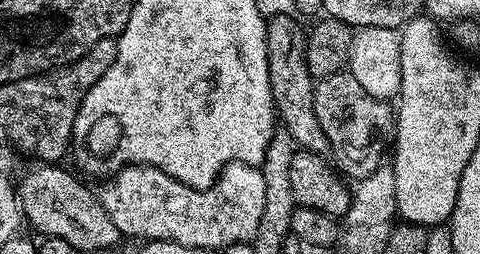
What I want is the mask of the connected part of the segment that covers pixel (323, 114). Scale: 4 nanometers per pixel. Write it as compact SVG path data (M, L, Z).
M349 72L330 74L316 81L313 112L317 116L317 124L321 124L321 132L325 132L334 165L348 179L364 178L369 176L369 172L377 172L377 168L384 165L383 153L386 150L388 153L396 119L392 107L390 110L387 106L390 105L384 99L369 96L369 92L365 92L365 88L361 88L361 84L357 84Z

